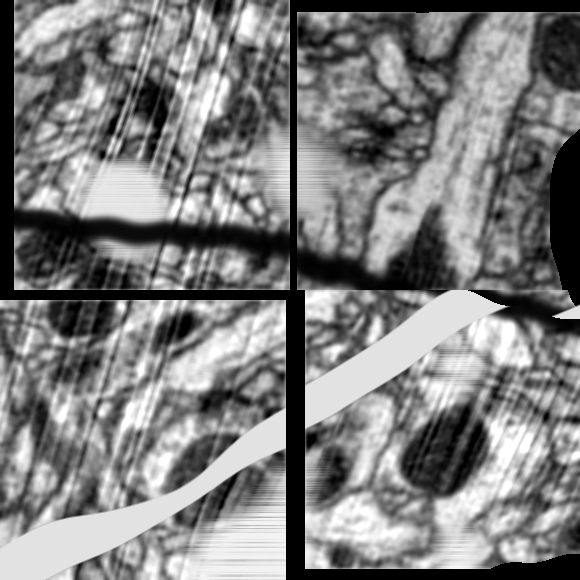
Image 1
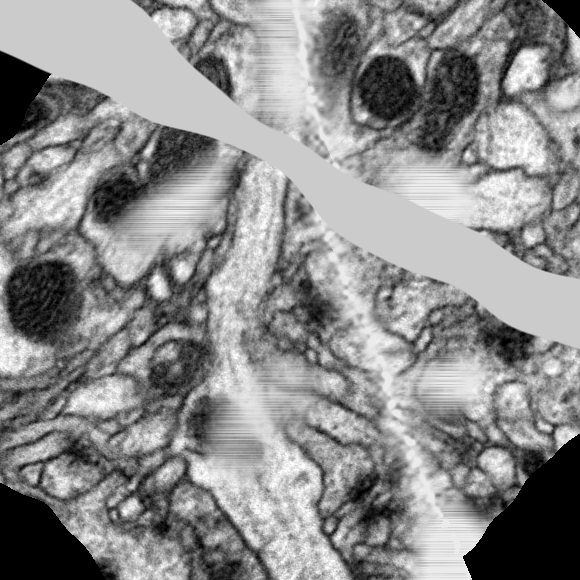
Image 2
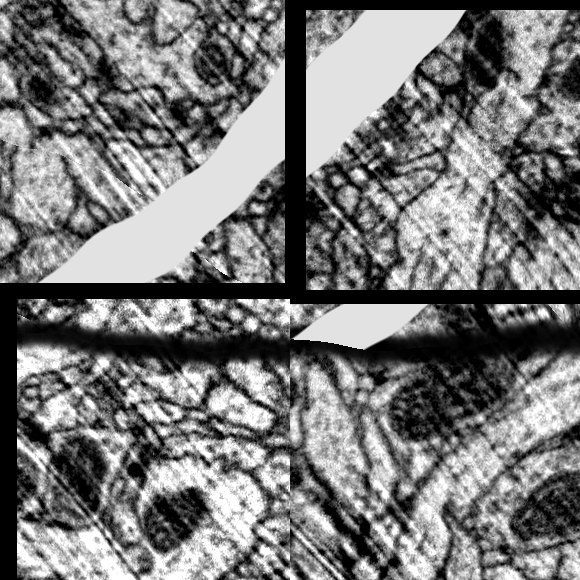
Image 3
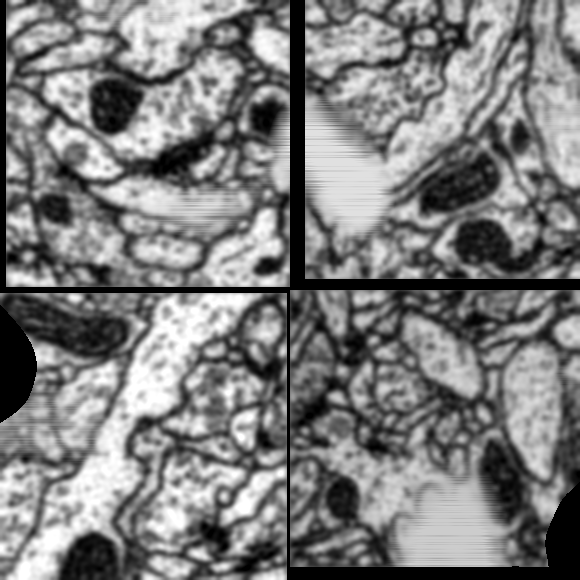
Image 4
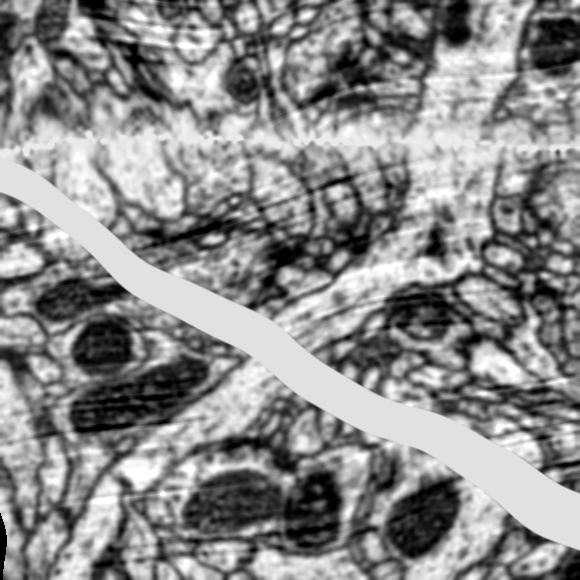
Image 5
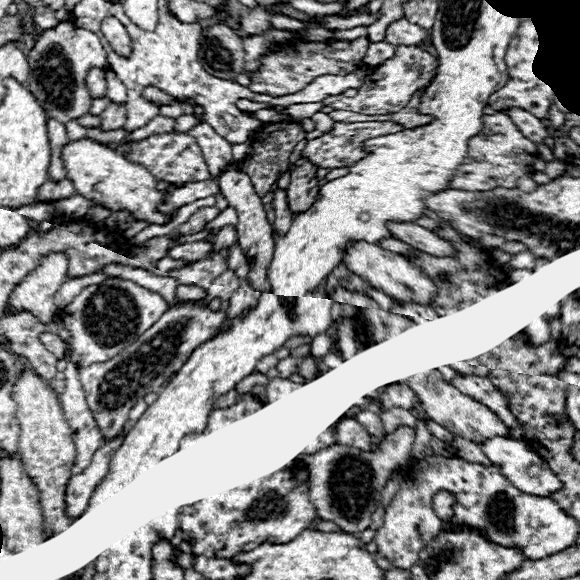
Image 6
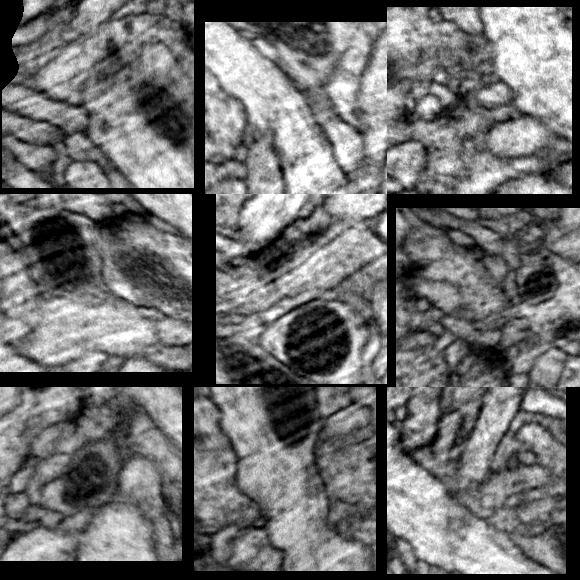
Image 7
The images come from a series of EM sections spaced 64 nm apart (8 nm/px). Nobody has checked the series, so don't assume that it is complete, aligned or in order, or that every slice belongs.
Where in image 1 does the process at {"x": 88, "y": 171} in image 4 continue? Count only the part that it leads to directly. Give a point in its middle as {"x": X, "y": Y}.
{"x": 485, "y": 324}

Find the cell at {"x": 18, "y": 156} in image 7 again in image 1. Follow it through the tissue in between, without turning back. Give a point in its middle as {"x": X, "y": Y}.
{"x": 554, "y": 517}

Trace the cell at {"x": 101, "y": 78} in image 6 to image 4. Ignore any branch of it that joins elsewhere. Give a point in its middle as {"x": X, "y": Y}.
{"x": 456, "y": 459}

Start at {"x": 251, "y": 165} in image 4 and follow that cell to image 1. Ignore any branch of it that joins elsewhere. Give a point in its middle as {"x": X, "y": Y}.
{"x": 475, "y": 452}

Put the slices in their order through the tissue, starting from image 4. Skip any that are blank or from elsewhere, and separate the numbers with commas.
4, 6, 7, 3, 5, 2, 1

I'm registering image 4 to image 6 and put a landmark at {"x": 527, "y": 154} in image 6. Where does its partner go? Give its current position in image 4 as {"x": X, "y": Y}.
{"x": 57, "y": 405}

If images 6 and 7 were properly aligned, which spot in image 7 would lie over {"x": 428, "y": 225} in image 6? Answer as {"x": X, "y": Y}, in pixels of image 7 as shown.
{"x": 494, "y": 81}

